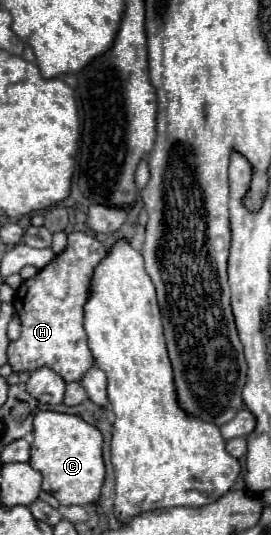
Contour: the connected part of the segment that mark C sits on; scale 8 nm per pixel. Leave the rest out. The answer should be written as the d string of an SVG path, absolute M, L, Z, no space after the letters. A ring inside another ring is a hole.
M37 412L33 420L33 444L29 464L43 474L43 490L53 494L63 506L93 504L99 498L105 478L105 464L101 456L103 436L87 424L81 416L61 412Z

